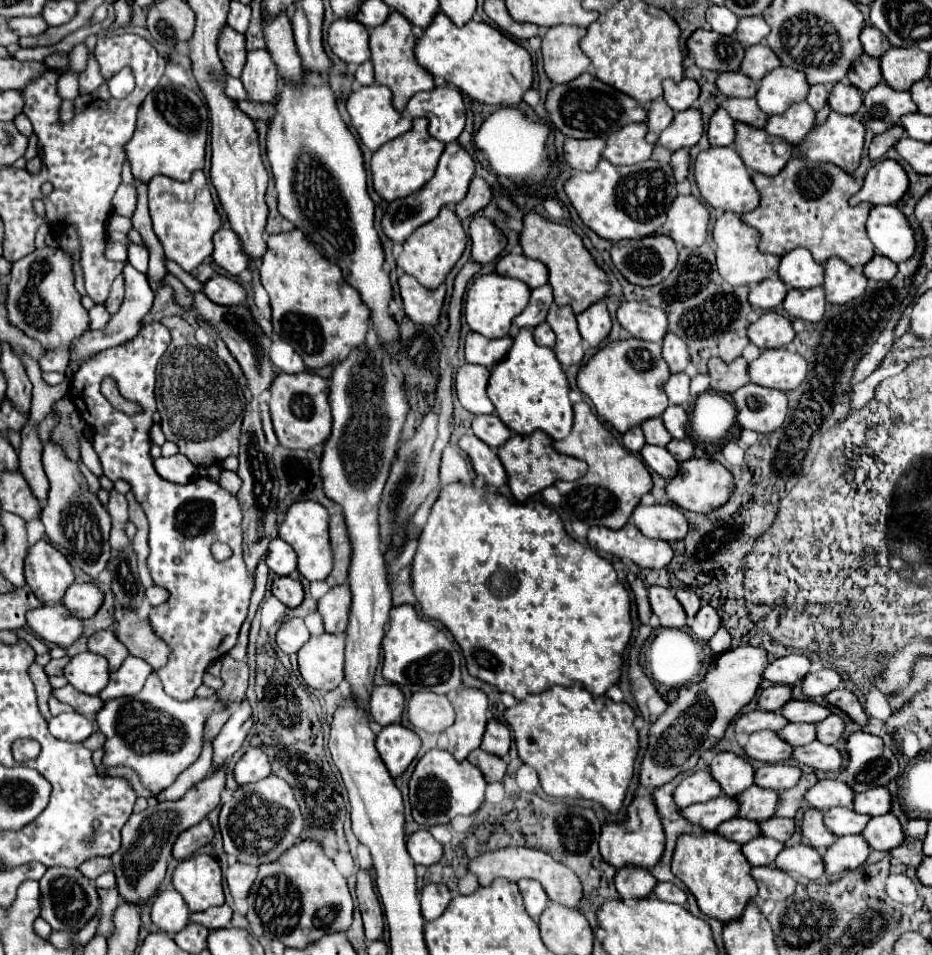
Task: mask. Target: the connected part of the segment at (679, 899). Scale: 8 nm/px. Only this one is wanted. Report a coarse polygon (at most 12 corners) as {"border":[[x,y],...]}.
{"border":[[656,883],[654,895],[686,905],[686,893],[674,883]]}

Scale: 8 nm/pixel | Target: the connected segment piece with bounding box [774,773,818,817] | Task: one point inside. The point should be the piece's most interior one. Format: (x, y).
(789, 802)

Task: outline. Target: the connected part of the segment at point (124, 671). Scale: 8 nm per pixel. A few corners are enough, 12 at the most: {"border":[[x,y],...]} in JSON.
{"border":[[128,655],[98,693],[102,701],[142,691],[152,667]]}

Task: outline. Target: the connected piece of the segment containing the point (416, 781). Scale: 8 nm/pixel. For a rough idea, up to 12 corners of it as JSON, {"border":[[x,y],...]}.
{"border":[[428,751],[410,779],[422,827],[472,815],[486,779],[448,751]]}

